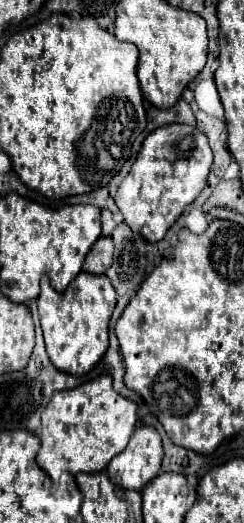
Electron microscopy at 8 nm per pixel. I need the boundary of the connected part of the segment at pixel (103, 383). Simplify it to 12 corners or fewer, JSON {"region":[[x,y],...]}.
{"region":[[111,376],[53,396],[37,464],[103,472],[129,442],[137,404]]}

